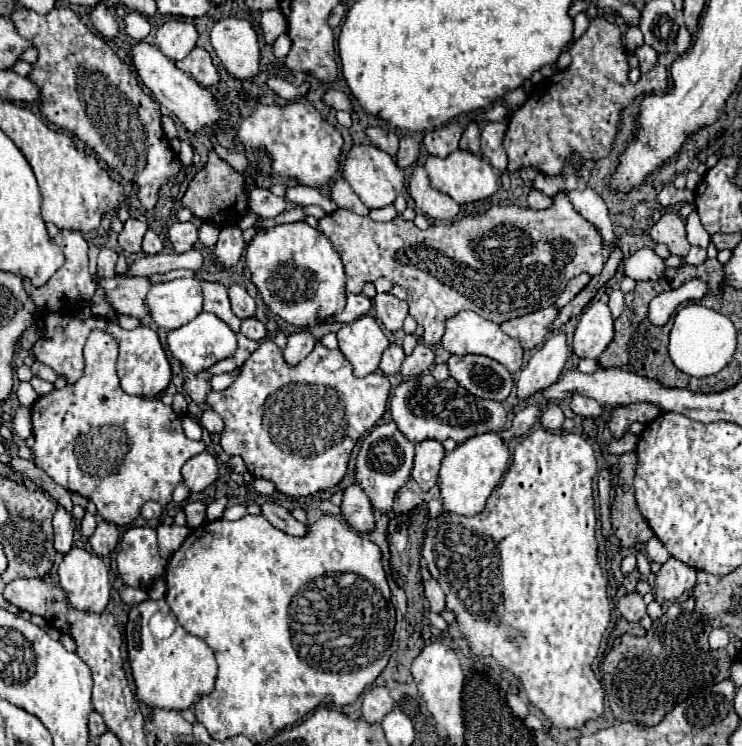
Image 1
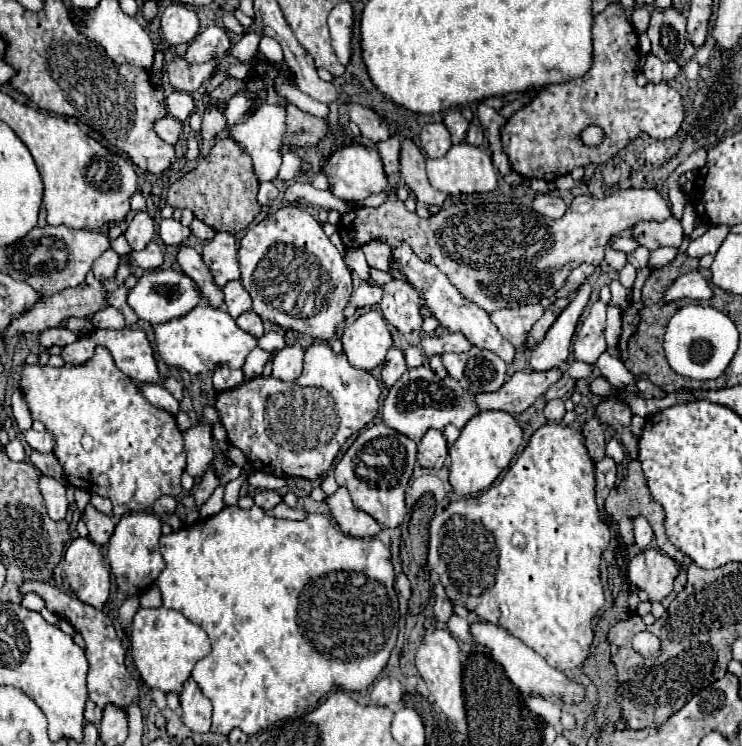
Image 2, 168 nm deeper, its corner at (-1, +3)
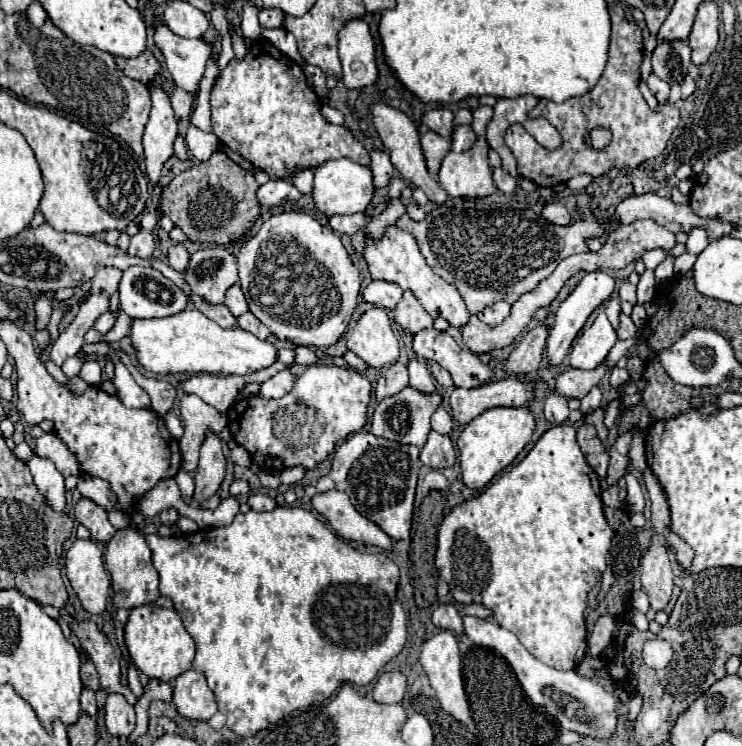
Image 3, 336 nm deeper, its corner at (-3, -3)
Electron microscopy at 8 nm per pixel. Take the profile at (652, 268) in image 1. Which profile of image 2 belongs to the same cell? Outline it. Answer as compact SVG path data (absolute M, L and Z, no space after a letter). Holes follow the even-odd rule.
M608 248L608 250L606 250L606 262L608 262L614 270L622 270L624 264L626 264L626 254Z

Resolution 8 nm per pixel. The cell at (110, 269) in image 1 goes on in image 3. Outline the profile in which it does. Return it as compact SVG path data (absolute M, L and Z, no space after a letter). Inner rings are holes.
M106 266L106 268L100 268L96 272L96 276L92 278L92 288L90 292L92 294L106 294L106 296L112 296L118 288L118 282L122 278L122 270L118 268L112 268L112 266Z

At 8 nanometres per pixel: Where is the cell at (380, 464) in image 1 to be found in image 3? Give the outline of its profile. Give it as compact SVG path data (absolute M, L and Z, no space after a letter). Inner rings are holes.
M354 432L346 438L332 458L328 476L340 492L350 496L352 506L376 526L380 526L394 542L410 538L416 480L420 470L418 448L378 438L370 432Z

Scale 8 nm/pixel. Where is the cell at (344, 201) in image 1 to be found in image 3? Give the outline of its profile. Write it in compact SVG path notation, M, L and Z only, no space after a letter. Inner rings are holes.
M296 166L296 174L292 176L292 184L294 184L302 194L310 194L310 192L312 192L312 178L314 178L314 172L312 172L310 168Z

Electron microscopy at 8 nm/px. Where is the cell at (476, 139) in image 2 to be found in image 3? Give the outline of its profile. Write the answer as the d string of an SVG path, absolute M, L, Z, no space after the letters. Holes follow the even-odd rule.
M456 126L454 132L452 132L452 138L450 138L450 144L452 144L452 150L454 152L464 152L464 150L470 150L476 142L476 134L472 130L472 126Z

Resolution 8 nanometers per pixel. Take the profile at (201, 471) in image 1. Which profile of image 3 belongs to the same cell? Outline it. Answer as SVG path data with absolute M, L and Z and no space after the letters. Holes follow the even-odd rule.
M184 394L180 398L180 416L184 422L184 438L180 440L182 470L192 472L198 466L198 452L206 430L214 430L218 434L228 420L196 394Z

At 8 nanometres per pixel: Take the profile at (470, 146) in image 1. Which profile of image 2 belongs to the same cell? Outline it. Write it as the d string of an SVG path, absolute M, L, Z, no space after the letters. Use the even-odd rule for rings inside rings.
M460 110L448 112L446 118L444 118L444 124L446 124L446 128L448 128L450 134L452 134L452 144L462 144L462 142L466 142L466 134L468 134L470 122L460 114Z

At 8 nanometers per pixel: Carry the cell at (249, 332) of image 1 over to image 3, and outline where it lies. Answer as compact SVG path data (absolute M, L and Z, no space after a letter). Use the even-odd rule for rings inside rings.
M246 312L246 314L242 314L240 318L238 318L238 324L240 324L240 328L242 330L246 330L246 332L252 332L254 336L258 336L260 340L266 340L268 336L270 336L270 330L252 314L252 312Z

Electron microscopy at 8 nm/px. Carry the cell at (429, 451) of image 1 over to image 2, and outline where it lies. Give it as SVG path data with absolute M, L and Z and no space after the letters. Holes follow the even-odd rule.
M428 430L418 444L418 464L422 468L442 468L448 456L448 446L440 430Z

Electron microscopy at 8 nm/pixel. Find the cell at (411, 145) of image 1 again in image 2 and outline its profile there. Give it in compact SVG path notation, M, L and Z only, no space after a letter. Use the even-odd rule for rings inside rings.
M392 136L390 140L376 144L376 148L384 160L384 170L390 176L394 176L400 170L400 144L402 142L398 136Z

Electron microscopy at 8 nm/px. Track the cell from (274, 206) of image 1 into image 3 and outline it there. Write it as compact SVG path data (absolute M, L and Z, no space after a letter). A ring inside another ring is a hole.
M268 180L258 188L258 200L264 206L282 206L287 201L298 200L302 194L286 180Z

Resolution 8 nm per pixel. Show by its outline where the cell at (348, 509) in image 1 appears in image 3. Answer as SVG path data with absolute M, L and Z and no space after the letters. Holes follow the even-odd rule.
M328 490L322 494L318 492L316 496L312 496L310 502L312 502L312 508L330 522L332 530L340 538L372 544L386 552L394 552L392 538L384 534L374 522L364 518L360 512L356 512L346 492L340 492L340 490Z

